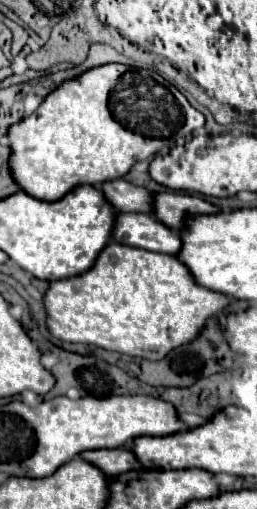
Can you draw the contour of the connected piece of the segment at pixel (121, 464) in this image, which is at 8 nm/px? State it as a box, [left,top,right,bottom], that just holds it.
[80,448,140,476]

